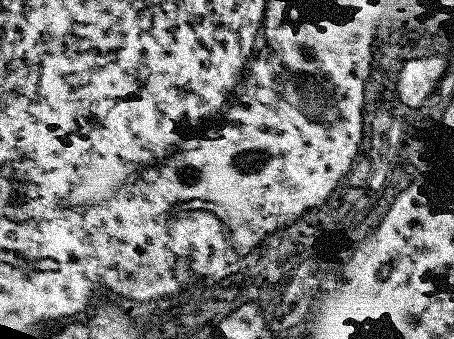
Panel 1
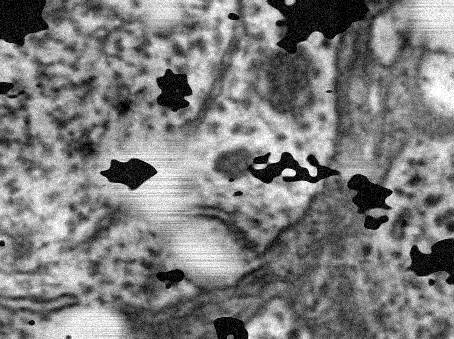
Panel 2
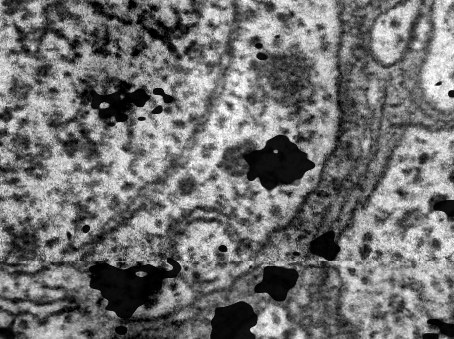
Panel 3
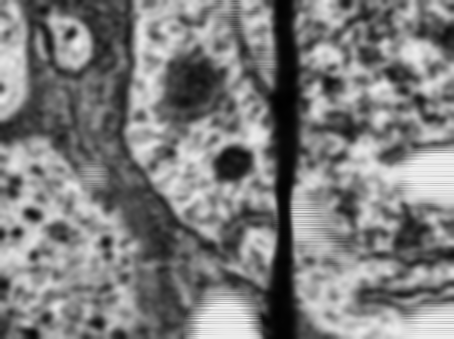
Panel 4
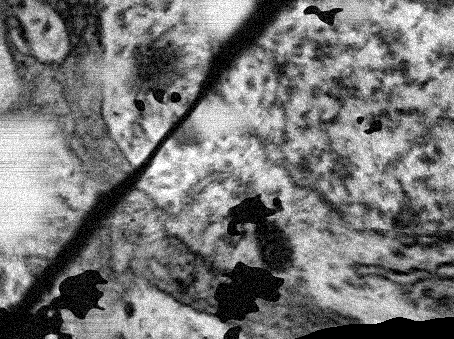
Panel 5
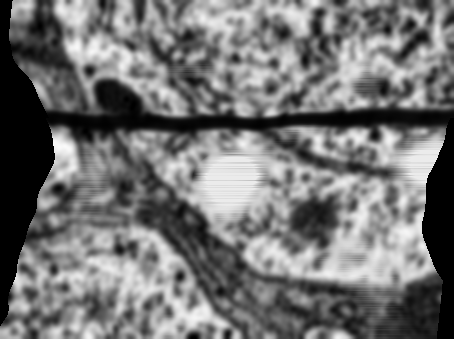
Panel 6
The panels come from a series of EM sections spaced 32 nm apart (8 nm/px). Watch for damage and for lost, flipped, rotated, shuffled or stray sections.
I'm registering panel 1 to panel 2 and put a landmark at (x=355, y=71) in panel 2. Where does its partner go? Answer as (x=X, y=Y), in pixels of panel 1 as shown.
(x=381, y=104)

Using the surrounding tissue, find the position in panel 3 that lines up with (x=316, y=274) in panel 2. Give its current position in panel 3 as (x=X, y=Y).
(x=310, y=274)

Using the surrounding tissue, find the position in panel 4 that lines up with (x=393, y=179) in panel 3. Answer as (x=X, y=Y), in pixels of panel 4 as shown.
(x=74, y=191)

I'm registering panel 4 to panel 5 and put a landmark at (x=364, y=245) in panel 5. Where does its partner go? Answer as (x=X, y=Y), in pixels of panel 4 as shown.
(x=368, y=271)

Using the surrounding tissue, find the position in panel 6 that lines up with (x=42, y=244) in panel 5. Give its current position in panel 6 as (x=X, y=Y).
(x=125, y=330)

